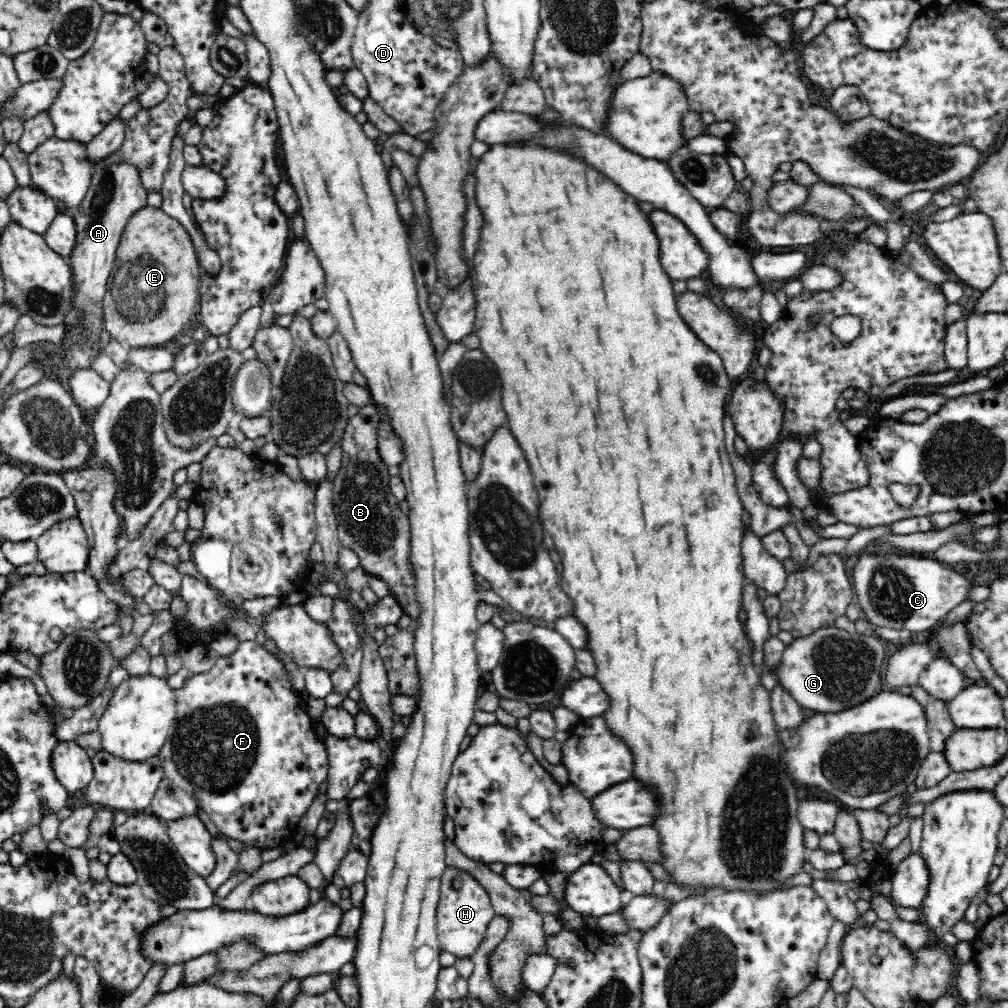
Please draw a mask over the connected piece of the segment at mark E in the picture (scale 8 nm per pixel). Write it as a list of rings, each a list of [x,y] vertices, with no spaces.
[[[146,205],[144,208],[137,210],[128,222],[126,223],[124,232],[119,242],[115,263],[111,270],[110,279],[107,280],[107,295],[104,296],[103,310],[104,310],[104,328],[111,334],[111,338],[116,339],[121,345],[122,350],[125,348],[144,348],[144,347],[158,347],[165,346],[166,343],[172,341],[174,337],[179,333],[182,334],[187,327],[192,326],[193,318],[198,313],[199,304],[199,284],[200,276],[202,274],[202,268],[198,255],[196,255],[196,249],[190,240],[188,231],[184,229],[184,225],[180,224],[180,221],[173,219],[172,216],[165,213],[161,208],[155,208],[151,205]]]

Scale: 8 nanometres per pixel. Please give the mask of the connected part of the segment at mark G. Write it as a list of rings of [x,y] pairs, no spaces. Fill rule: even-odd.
[[[824,628],[785,646],[776,668],[777,682],[809,713],[846,711],[876,694],[882,680],[884,658],[886,648],[878,636]]]

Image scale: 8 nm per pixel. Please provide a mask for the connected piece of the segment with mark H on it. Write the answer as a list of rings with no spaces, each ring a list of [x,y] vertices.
[[[446,867],[441,878],[440,898],[435,918],[441,950],[459,958],[471,957],[482,944],[488,922],[495,917],[487,890],[466,871]]]

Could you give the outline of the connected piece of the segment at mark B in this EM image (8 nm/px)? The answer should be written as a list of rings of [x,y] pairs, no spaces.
[[[373,403],[362,407],[349,419],[342,436],[342,457],[340,468],[333,479],[333,502],[337,534],[341,547],[354,550],[360,563],[371,576],[378,577],[388,584],[390,595],[398,601],[405,614],[412,618],[420,616],[420,603],[416,601],[416,579],[411,566],[411,527],[408,516],[400,510],[400,501],[391,494],[391,479],[388,465],[380,458],[378,451],[378,424],[385,417],[378,405]]]

